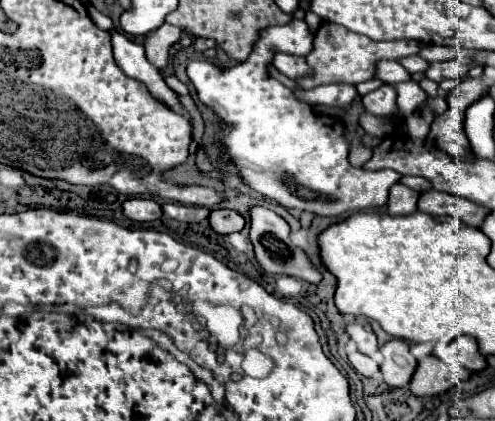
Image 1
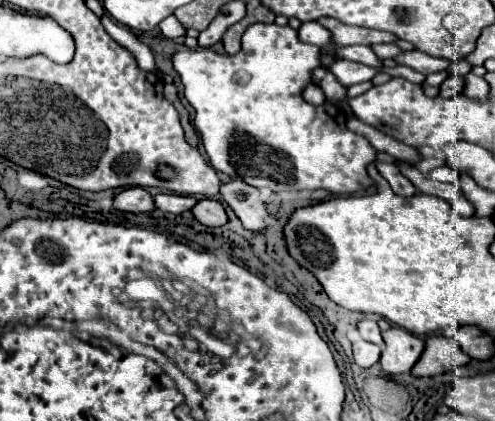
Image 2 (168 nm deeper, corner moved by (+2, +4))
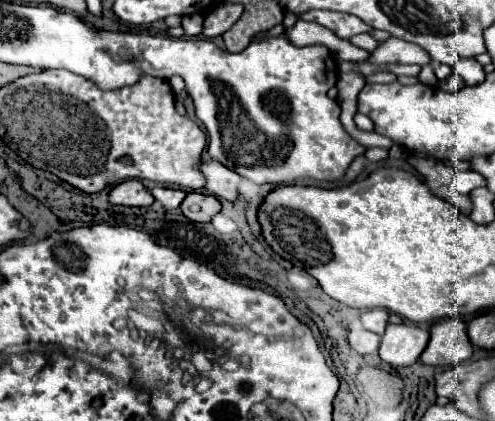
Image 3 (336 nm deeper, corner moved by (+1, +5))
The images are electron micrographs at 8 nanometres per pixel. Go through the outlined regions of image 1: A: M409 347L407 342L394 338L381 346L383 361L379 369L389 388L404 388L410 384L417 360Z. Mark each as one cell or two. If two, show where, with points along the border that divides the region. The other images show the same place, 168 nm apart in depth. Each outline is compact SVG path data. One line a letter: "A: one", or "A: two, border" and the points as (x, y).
A: one

